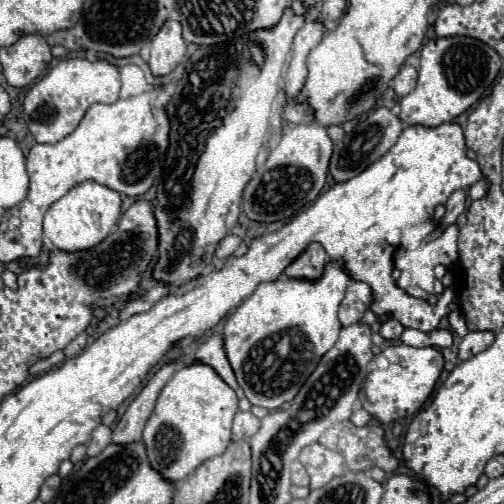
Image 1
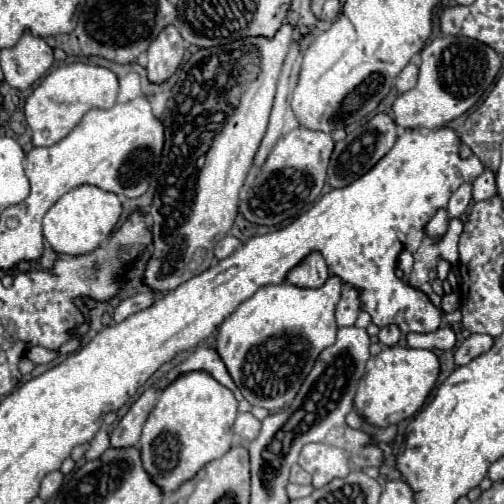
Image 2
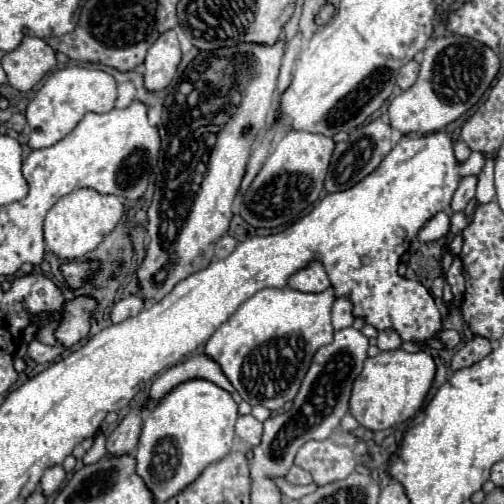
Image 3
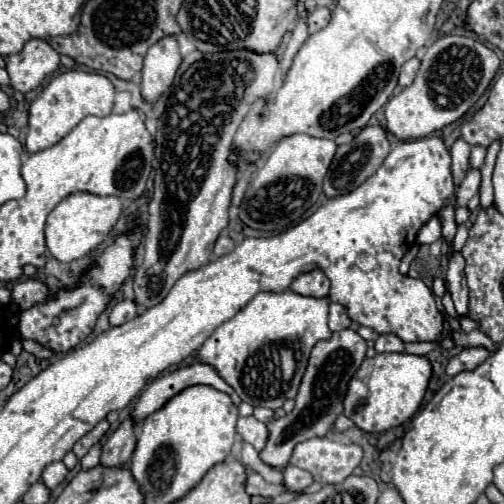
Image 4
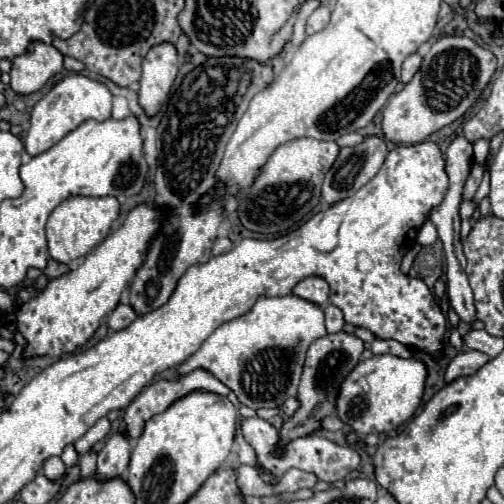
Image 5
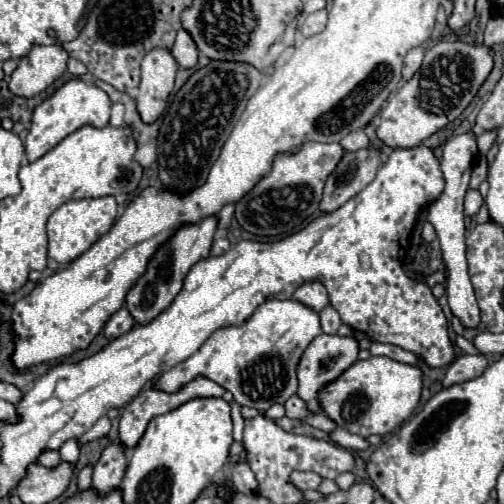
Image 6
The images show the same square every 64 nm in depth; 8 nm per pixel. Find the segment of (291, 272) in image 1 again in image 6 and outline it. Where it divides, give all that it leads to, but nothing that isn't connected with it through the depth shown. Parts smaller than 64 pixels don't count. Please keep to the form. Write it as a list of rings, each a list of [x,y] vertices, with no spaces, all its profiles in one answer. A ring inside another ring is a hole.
[[[304,282],[296,292],[294,298],[302,304],[308,304],[312,310],[320,312],[328,304],[328,292],[320,282]]]

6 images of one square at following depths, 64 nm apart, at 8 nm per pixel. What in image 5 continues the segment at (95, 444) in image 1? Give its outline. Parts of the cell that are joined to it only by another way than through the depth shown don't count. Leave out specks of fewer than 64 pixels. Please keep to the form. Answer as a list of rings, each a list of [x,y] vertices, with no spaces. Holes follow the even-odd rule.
[[[88,452],[88,454],[84,454],[82,458],[80,458],[80,470],[82,470],[82,478],[84,476],[90,476],[90,474],[94,474],[96,472],[96,452]]]

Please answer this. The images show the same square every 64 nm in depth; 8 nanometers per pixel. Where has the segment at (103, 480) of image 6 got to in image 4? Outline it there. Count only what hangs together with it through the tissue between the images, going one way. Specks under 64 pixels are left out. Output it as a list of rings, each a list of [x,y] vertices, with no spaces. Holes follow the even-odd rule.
[[[126,418],[104,442],[100,462],[104,466],[122,466],[130,460],[136,448],[136,434],[134,434],[134,420]]]

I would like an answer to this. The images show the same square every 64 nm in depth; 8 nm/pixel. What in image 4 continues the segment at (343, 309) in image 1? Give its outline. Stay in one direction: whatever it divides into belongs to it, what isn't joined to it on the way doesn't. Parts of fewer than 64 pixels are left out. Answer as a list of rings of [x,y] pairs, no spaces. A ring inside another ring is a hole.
[[[330,304],[330,316],[328,316],[328,326],[332,332],[338,332],[338,330],[344,330],[352,324],[352,320],[348,318],[348,312],[342,304]]]

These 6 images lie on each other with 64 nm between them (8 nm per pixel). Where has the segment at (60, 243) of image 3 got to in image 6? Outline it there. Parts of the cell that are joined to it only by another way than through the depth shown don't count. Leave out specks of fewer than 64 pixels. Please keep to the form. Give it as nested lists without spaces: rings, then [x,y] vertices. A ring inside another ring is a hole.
[[[114,196],[88,198],[88,200],[70,200],[62,204],[48,218],[48,256],[60,264],[68,264],[82,256],[102,234],[106,234],[118,216],[118,206]]]

